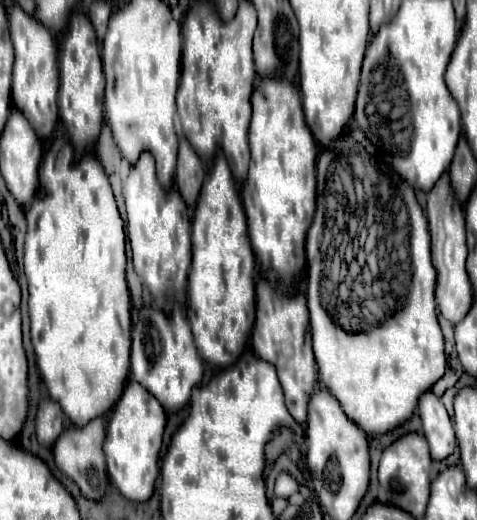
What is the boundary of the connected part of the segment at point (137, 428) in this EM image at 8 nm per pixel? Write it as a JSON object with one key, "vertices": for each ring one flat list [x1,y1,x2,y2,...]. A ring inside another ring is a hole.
{"vertices":[[129,382,123,396,115,404,107,420,107,440,103,446,107,458,107,472,117,490,131,502,147,502,155,490,161,472,159,454,163,446,167,416,163,406,139,382]]}

